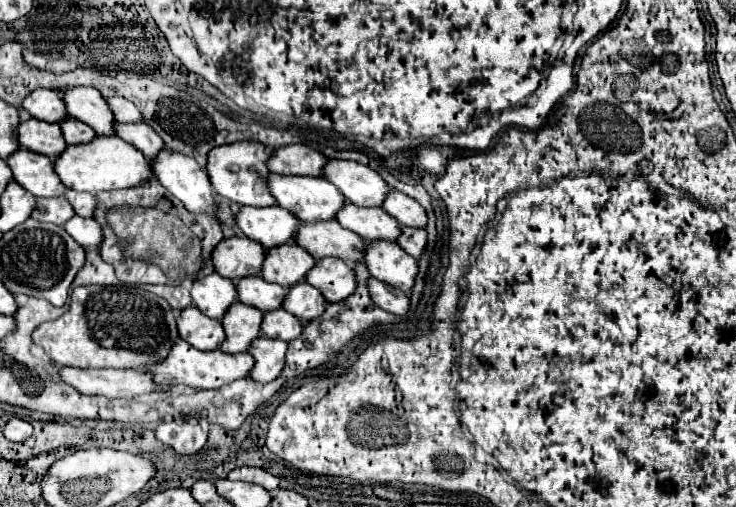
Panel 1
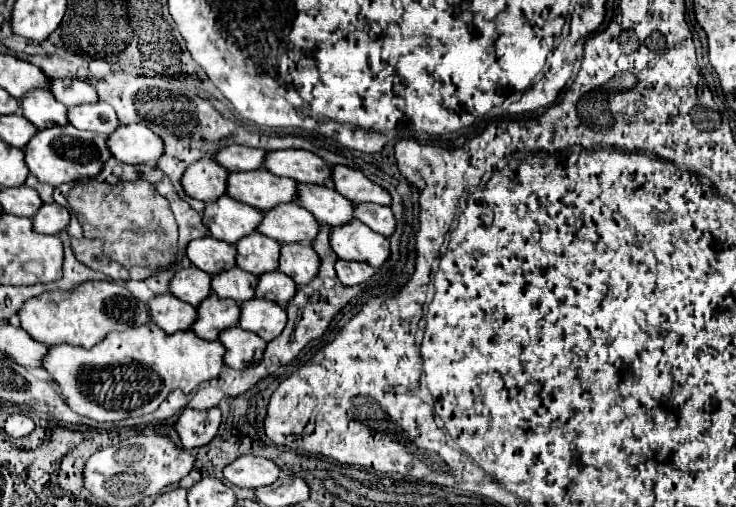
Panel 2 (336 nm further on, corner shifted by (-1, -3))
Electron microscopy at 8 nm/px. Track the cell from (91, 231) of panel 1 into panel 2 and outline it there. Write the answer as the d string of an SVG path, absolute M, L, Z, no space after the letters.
M42 204L32 218L32 228L38 234L58 234L66 228L70 220L70 212L60 204Z

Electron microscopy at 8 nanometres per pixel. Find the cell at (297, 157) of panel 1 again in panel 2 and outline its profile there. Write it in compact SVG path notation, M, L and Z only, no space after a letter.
M224 146L214 154L214 160L224 166L228 172L238 170L256 170L262 166L262 154L266 154L262 148L248 148L248 146Z

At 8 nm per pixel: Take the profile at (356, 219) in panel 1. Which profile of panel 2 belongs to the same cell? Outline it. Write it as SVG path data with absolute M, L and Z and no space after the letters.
M296 184L296 202L306 208L318 222L328 226L344 224L354 218L354 204L332 190L328 184Z

